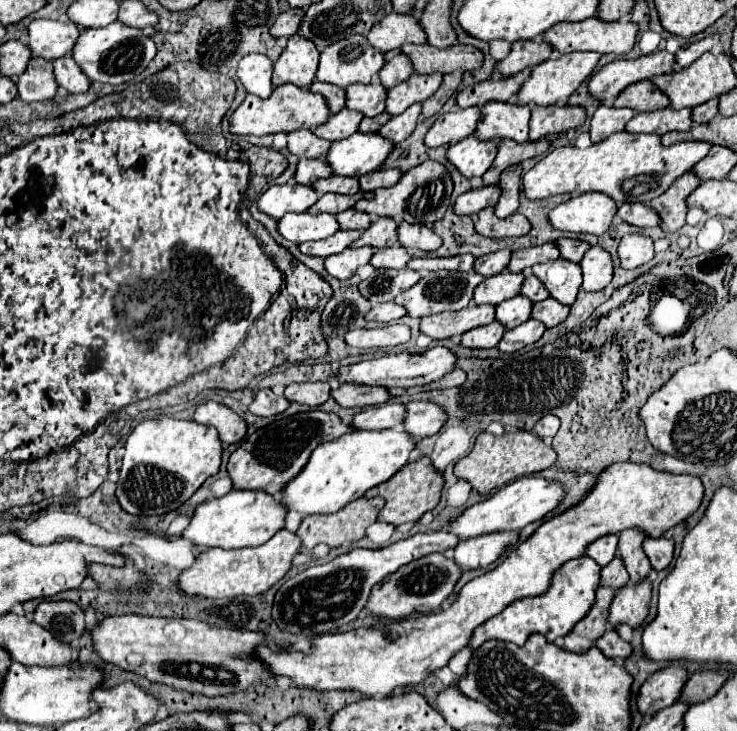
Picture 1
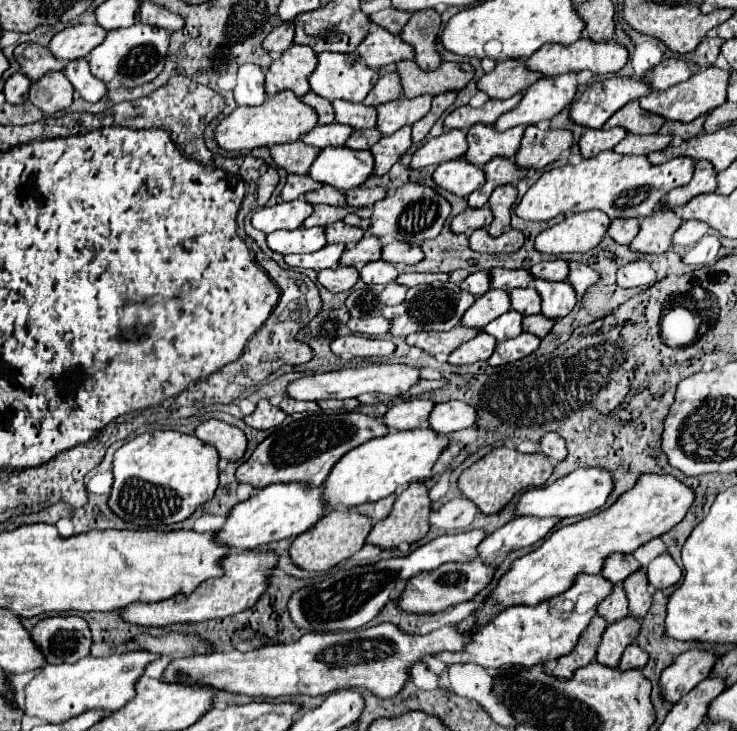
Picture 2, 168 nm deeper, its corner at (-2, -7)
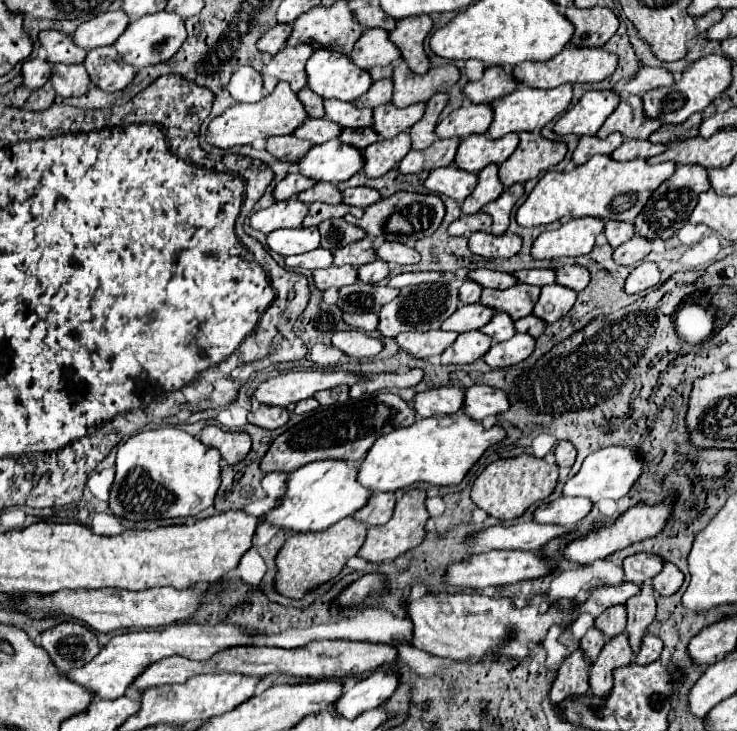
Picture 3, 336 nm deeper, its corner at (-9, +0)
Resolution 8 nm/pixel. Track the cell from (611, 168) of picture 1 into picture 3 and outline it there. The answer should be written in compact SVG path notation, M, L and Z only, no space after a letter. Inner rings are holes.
M594 155L584 165L574 167L572 171L548 171L528 195L528 199L518 207L516 221L522 227L546 225L558 219L572 217L600 217L600 219L618 219L634 221L636 215L644 209L650 195L656 187L670 179L676 171L676 163L666 161L650 165L646 159L634 161L616 161L610 155Z

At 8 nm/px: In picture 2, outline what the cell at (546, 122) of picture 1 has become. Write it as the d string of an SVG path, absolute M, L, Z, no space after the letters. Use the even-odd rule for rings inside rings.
M527 126L521 138L521 148L515 154L515 164L539 170L555 162L561 152L571 148L571 144L573 134L569 130L541 130L539 126Z

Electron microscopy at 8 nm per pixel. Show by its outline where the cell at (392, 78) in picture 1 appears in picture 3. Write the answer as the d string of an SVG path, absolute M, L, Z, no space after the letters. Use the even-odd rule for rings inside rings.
M380 79L362 97L358 97L354 103L358 107L370 107L370 109L374 109L382 103L390 103L392 101L392 87L394 87L392 79Z

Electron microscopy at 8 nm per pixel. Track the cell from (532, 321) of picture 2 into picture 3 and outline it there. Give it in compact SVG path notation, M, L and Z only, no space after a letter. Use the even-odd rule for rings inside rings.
M528 315L528 317L518 319L514 325L516 325L516 331L530 333L534 337L540 337L544 333L544 329L546 329L546 323L540 317L534 317L534 315Z

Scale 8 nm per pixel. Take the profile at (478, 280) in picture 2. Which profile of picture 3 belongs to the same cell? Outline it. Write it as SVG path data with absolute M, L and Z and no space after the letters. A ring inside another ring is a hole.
M466 279L462 285L460 285L460 303L478 303L482 295L482 285L472 281L472 279Z

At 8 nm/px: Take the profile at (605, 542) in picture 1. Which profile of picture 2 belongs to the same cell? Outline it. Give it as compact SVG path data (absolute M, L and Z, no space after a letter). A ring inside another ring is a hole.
M611 554L607 560L605 560L605 566L603 566L603 578L607 578L609 582L613 584L619 584L623 582L627 576L635 574L637 570L641 570L641 564L629 554L629 556L623 556L623 554Z

